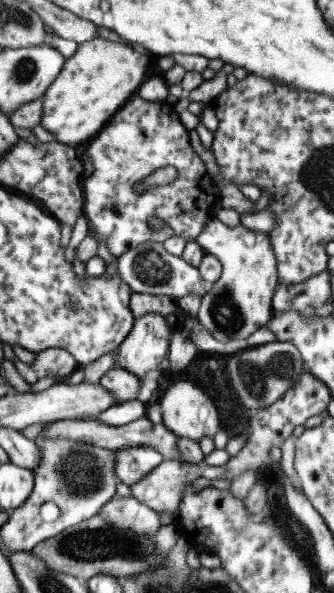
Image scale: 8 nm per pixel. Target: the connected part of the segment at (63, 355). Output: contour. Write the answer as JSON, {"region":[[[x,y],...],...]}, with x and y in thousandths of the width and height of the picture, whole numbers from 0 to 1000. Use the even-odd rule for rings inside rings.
{"region":[[[156,585],[108,594],[96,612],[84,614],[108,641],[144,632],[177,641],[201,639],[234,619],[234,612],[198,589]]]}

